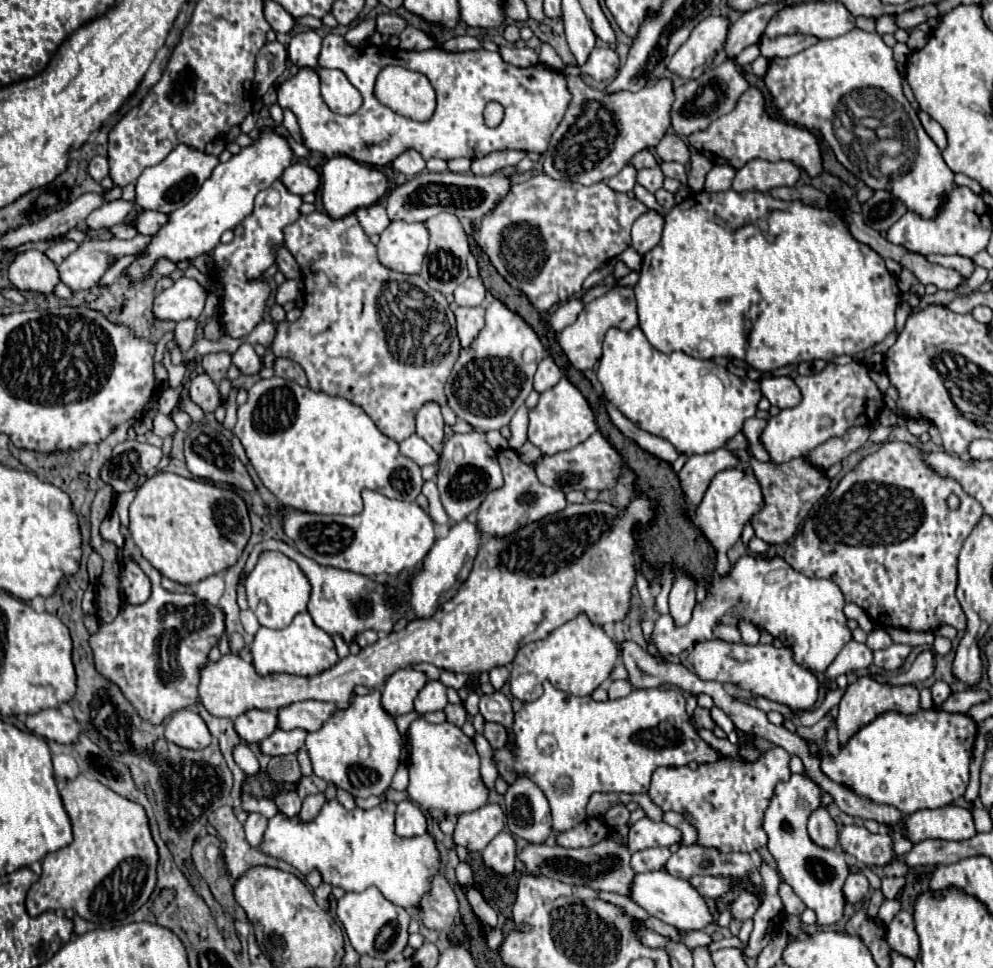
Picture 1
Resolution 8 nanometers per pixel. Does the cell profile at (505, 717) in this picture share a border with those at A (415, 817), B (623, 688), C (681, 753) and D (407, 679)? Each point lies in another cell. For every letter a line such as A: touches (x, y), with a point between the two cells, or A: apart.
A: apart
B: apart
C: touches (511, 727)
D: apart

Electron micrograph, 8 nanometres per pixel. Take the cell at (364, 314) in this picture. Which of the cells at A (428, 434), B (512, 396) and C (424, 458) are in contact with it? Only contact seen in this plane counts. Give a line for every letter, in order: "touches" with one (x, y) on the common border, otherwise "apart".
A: touches (420, 408)
B: touches (447, 378)
C: touches (407, 437)

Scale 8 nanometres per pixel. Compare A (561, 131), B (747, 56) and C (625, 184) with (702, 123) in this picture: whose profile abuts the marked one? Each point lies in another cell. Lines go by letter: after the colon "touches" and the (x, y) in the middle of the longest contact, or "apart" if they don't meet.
A: touches (672, 102)
B: touches (736, 64)
C: apart

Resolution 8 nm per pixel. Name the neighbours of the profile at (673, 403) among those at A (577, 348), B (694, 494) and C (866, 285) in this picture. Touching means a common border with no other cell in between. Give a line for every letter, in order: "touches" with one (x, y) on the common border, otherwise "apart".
A: touches (607, 331)
B: touches (706, 453)
C: touches (671, 351)

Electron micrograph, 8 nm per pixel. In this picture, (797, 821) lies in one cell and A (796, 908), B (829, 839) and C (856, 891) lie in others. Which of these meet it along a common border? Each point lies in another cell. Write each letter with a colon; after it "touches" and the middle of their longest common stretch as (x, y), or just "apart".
A: touches (795, 893)
B: touches (809, 835)
C: touches (841, 888)

